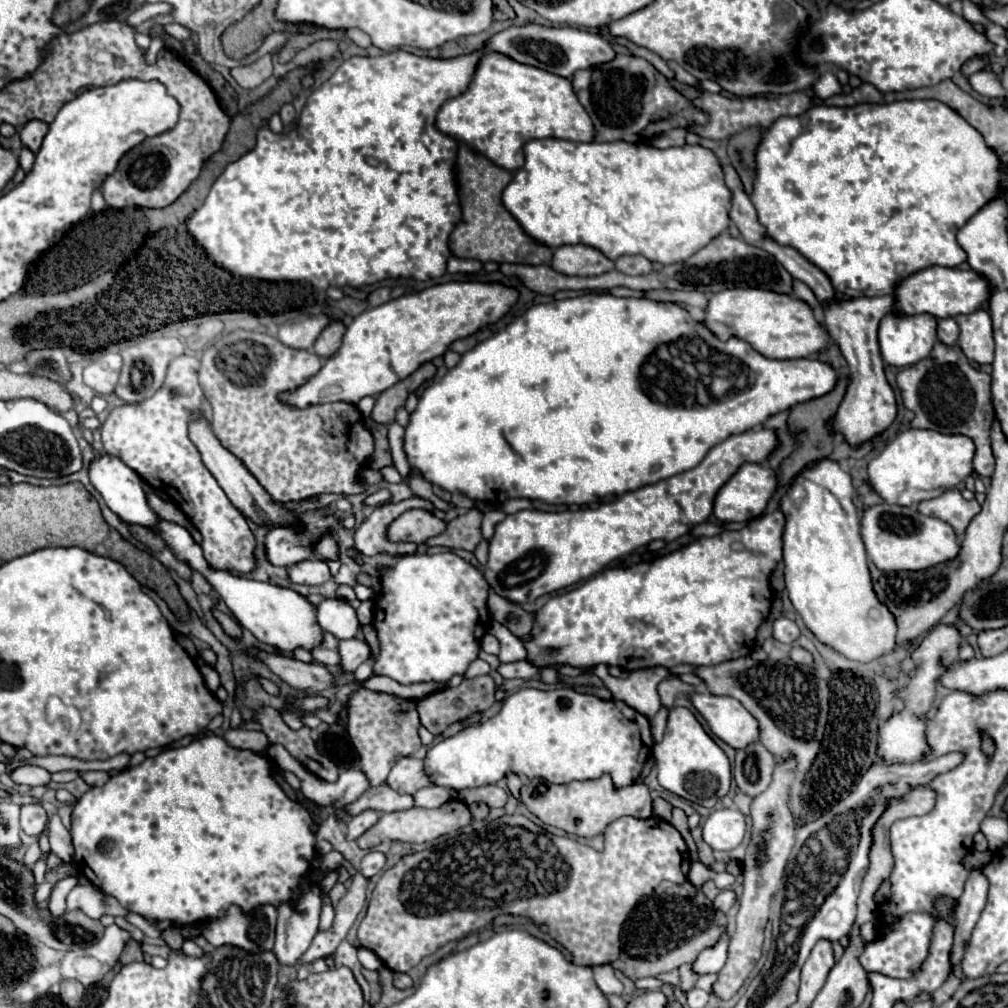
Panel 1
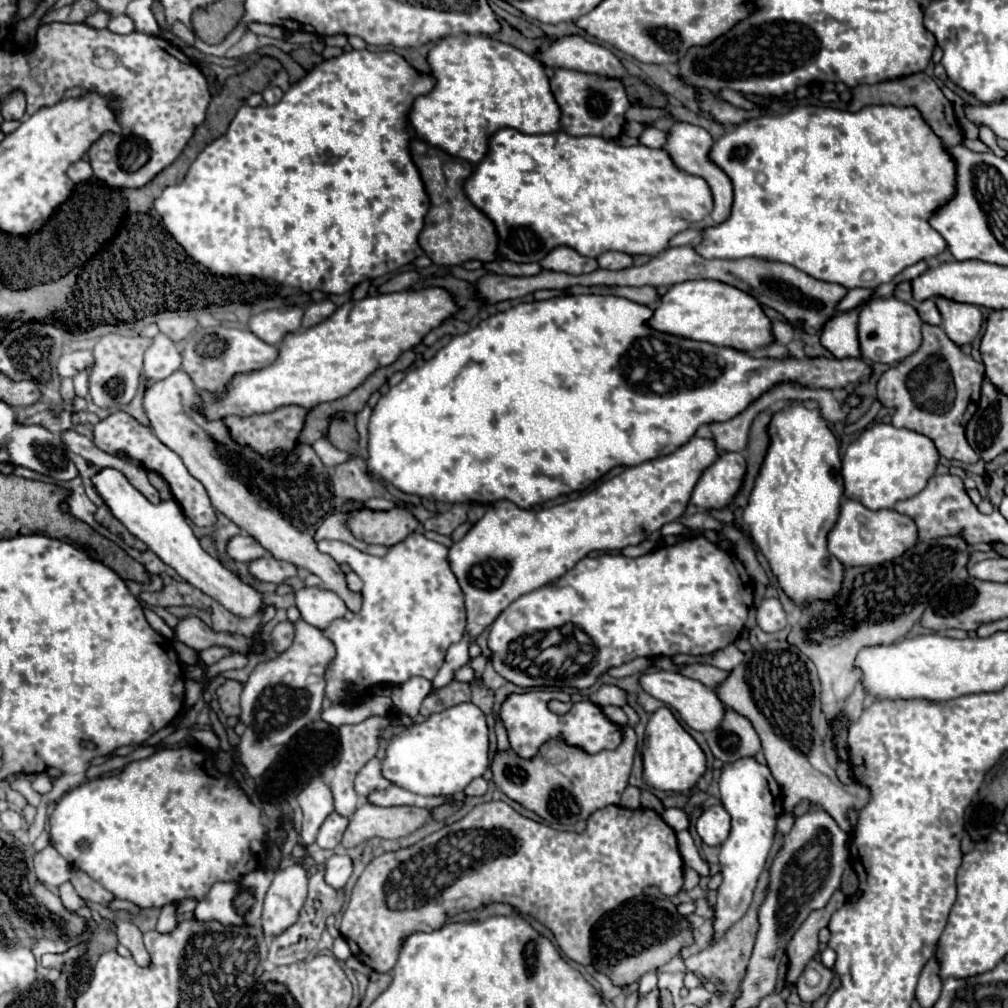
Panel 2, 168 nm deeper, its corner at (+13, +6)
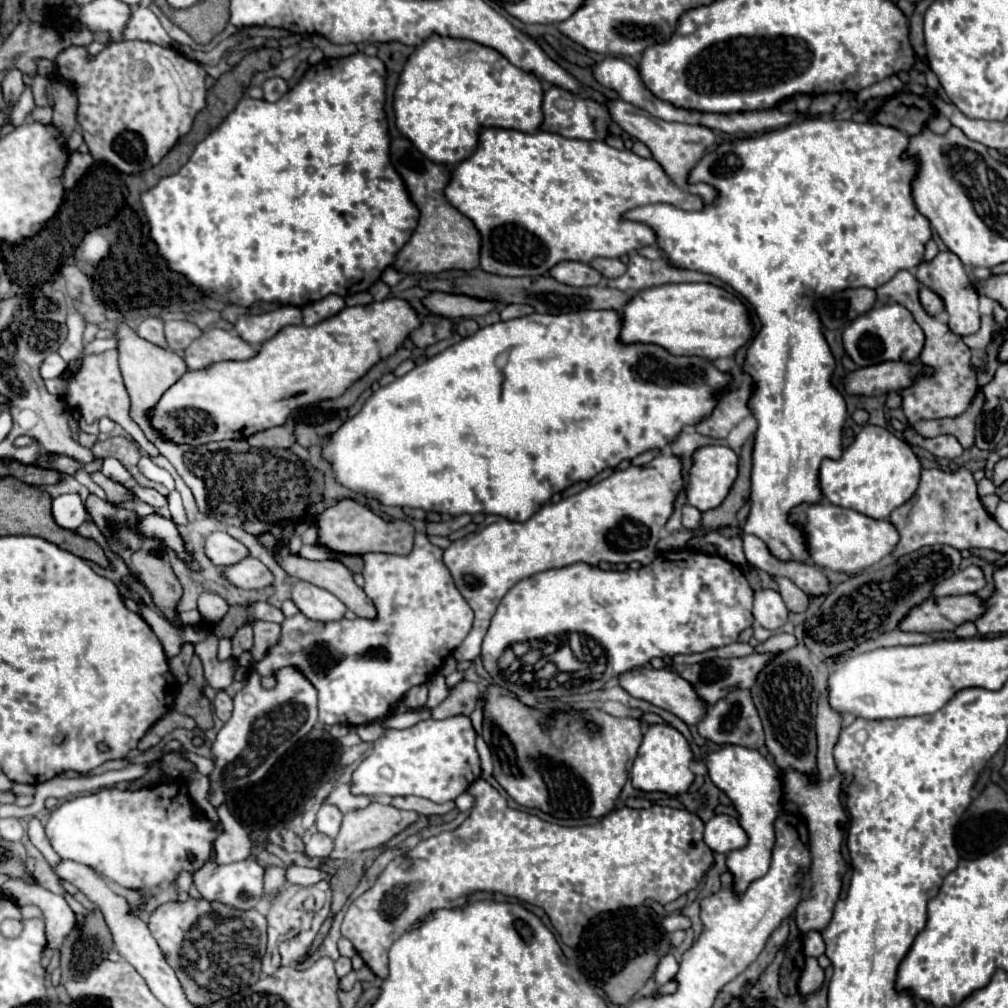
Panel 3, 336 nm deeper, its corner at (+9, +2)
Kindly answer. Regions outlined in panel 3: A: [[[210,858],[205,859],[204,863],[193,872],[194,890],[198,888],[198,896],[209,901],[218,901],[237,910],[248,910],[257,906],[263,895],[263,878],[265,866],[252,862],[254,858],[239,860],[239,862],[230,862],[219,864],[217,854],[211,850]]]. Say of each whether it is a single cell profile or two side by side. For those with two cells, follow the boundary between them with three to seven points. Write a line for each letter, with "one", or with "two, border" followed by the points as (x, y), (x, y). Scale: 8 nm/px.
A: one

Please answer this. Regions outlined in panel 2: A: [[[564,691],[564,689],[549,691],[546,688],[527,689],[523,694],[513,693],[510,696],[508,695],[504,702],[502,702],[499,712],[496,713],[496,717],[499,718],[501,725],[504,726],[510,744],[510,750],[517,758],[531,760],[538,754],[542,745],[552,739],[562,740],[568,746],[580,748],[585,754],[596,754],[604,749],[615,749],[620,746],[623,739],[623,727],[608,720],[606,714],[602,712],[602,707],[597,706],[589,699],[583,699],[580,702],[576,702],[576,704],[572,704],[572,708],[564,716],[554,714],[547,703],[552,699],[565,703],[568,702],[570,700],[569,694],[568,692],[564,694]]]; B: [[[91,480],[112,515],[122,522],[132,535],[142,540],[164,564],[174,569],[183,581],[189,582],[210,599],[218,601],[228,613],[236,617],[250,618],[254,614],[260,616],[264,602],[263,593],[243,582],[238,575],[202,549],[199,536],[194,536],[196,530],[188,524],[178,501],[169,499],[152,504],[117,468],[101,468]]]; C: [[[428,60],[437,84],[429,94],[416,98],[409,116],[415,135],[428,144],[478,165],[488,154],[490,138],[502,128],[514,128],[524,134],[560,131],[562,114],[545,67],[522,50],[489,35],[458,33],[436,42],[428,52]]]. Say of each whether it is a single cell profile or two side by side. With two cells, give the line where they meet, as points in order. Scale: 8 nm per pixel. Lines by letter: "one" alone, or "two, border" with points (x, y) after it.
A: one
B: one
C: one

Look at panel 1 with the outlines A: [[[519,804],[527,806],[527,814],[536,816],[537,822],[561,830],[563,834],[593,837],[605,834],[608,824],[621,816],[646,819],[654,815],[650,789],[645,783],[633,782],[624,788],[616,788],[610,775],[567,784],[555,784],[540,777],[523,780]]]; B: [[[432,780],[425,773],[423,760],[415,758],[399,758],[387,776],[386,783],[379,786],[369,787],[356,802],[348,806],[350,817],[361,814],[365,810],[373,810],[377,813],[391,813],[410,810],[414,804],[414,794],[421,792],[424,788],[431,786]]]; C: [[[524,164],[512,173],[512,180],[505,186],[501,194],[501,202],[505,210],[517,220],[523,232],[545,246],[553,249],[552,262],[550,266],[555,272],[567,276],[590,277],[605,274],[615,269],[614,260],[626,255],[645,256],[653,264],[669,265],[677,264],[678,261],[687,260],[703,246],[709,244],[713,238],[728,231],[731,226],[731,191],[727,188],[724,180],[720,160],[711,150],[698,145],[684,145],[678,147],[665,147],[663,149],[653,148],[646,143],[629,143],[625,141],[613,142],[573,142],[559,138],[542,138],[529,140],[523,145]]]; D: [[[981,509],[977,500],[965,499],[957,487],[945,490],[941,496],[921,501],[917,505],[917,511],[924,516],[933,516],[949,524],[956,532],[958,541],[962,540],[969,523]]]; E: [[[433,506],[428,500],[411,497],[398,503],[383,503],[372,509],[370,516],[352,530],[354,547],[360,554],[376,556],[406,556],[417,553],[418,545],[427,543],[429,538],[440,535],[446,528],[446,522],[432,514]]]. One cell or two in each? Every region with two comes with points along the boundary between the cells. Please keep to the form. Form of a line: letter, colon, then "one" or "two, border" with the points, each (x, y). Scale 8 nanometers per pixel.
A: one
B: two, border (385, 783), (395, 791), (413, 795)
C: two, border (553, 249), (565, 244), (583, 243), (598, 249), (613, 260)
D: one
E: two, border (431, 510), (427, 508), (406, 509), (386, 528), (386, 536), (391, 541), (418, 544)

